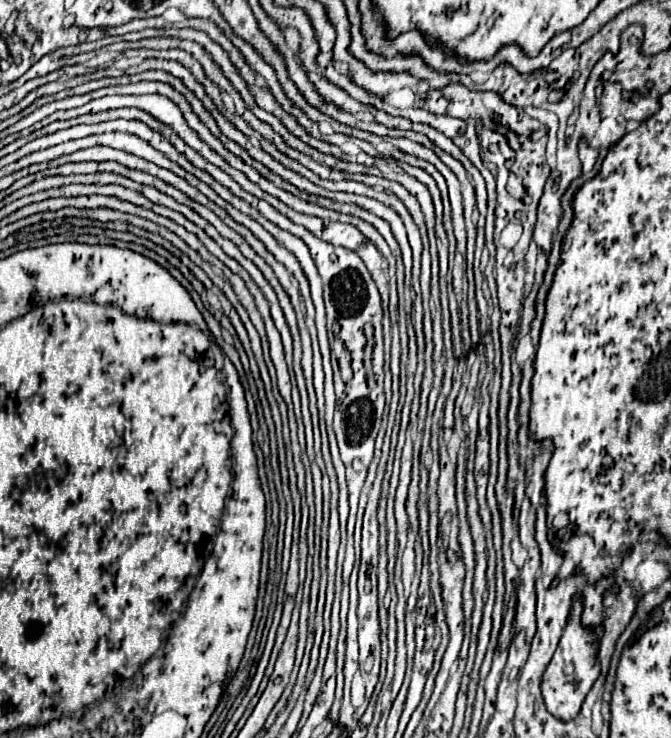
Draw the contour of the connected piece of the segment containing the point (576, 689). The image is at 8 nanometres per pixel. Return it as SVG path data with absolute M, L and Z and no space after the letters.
M575 601L569 623L567 623L567 627L563 631L559 649L555 651L555 655L553 655L549 667L547 667L545 675L543 675L543 683L541 683L547 711L553 717L561 719L561 721L571 721L571 719L577 717L577 713L581 711L581 703L583 703L585 695L591 691L595 679L599 677L595 639L601 635L601 629L599 631L585 629L581 625L581 611L583 611L581 601Z

